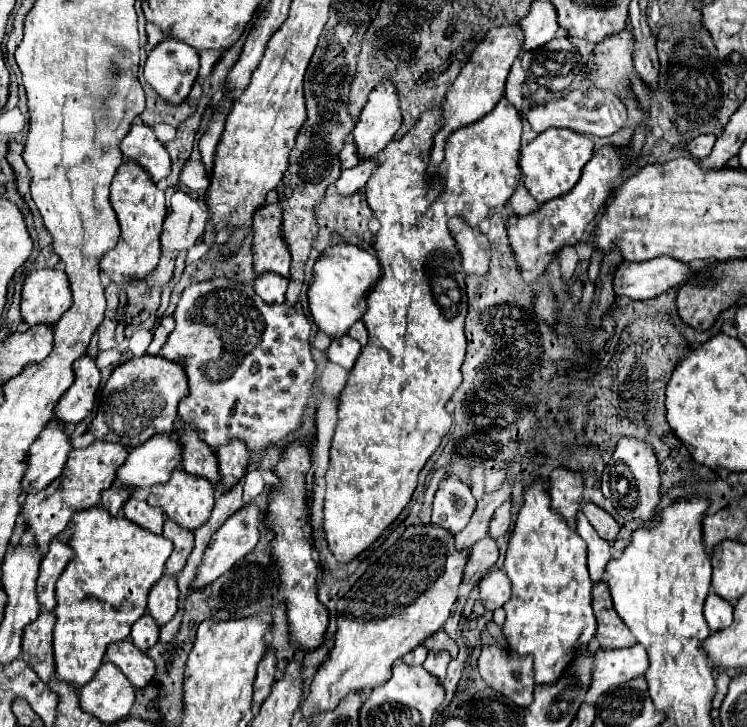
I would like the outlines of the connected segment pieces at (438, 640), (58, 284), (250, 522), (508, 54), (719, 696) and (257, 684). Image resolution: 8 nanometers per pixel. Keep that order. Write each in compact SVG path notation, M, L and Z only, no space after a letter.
M444 629L436 631L434 635L430 635L430 637L424 641L424 647L434 649L434 651L442 651L442 649L446 649L446 651L450 651L452 657L456 657L456 653L458 653L458 647L456 647L454 639L450 639L450 637L446 635Z
M38 269L28 273L20 301L20 315L28 327L32 325L54 327L70 305L72 293L64 271Z
M248 505L240 511L236 511L210 539L210 545L208 549L204 551L204 559L202 559L202 565L196 569L196 579L192 581L192 587L190 591L196 591L196 589L204 589L208 587L212 581L216 581L220 575L224 575L238 559L242 559L244 555L248 555L256 543L258 543L258 527L264 523L264 515L254 507L254 505Z
M504 23L500 27L490 29L488 35L484 37L484 41L472 51L470 61L462 67L460 75L456 77L456 81L452 83L452 87L448 89L448 93L444 97L444 103L442 103L444 125L434 135L434 145L430 149L430 161L428 161L428 179L436 177L436 169L444 159L444 145L446 145L446 139L450 137L450 133L454 133L466 125L472 125L474 121L482 119L486 113L490 113L498 105L498 101L504 95L506 77L510 73L512 63L520 55L520 49L522 49L522 31L520 31L518 23Z
M722 671L722 673L718 673L718 679L716 679L716 697L714 697L714 709L718 709L720 707L720 703L722 703L722 699L724 699L724 695L726 695L726 691L728 691L728 683L730 683L730 677Z
M268 647L264 659L258 665L258 675L254 681L254 701L258 705L262 705L264 699L270 695L274 679L276 679L276 649Z

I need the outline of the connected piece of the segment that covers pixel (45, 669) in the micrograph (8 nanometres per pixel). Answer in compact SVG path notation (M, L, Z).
M42 611L38 619L24 629L22 635L22 657L44 683L54 675L54 651L52 651L54 621L56 617L52 611Z

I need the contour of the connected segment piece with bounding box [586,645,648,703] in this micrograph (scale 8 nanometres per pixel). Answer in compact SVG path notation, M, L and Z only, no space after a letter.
M640 645L616 651L598 649L594 653L592 683L586 695L586 703L596 703L596 699L604 691L644 675L646 669L648 669L648 655Z

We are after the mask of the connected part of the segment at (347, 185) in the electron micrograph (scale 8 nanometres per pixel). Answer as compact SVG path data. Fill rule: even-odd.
M372 157L372 159L366 159L364 163L358 163L358 165L352 167L352 169L344 169L342 175L340 175L340 179L336 181L338 193L340 193L340 195L352 195L352 193L360 191L360 189L368 183L374 165L376 165L376 161L374 161L374 157Z

